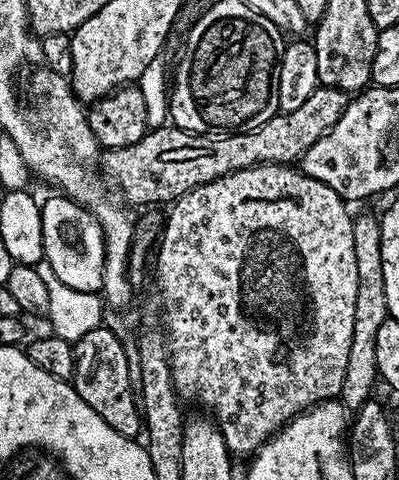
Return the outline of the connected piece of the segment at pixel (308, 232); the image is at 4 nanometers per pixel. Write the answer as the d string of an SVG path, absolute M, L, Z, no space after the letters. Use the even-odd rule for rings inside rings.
M263 163L250 169L242 169L230 173L226 177L218 177L201 187L195 187L192 191L187 191L185 195L180 196L171 204L172 212L168 215L168 220L163 220L162 234L158 239L158 251L160 247L160 256L156 259L156 287L160 290L158 296L162 304L162 326L166 332L168 341L168 357L172 360L172 384L176 386L176 394L181 400L193 399L196 403L201 403L219 427L222 437L226 441L229 452L236 457L248 457L259 451L260 446L267 443L285 423L288 423L295 415L301 411L307 411L310 407L325 401L332 401L337 398L342 389L342 381L346 377L346 361L350 361L350 337L354 337L354 297L358 297L358 265L354 261L354 218L353 212L348 212L349 204L340 198L330 185L322 185L322 181L314 181L314 177L305 175L303 171L292 165L283 163Z

